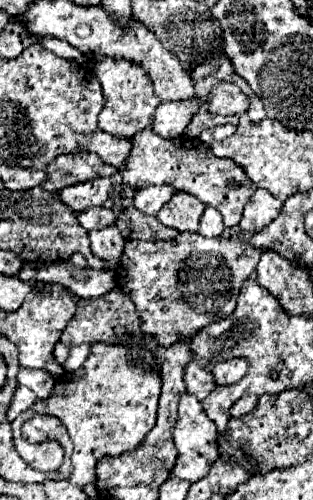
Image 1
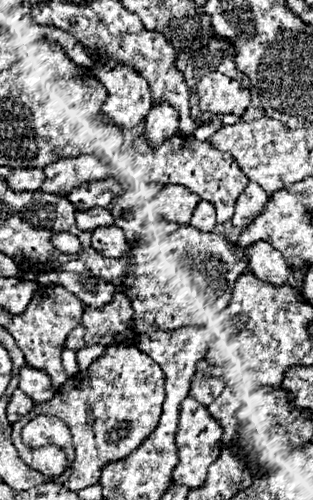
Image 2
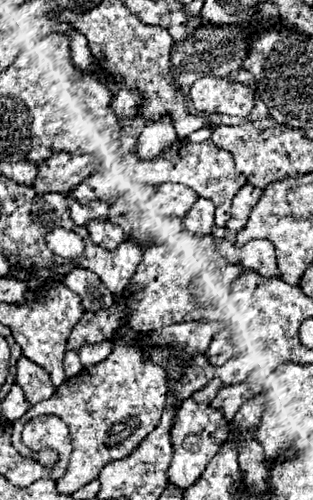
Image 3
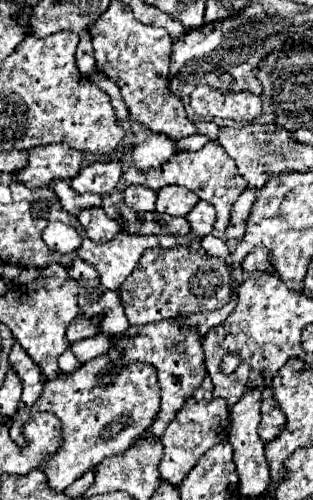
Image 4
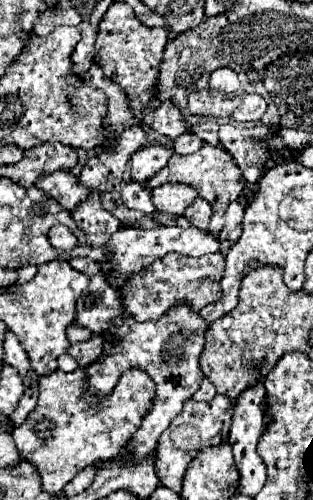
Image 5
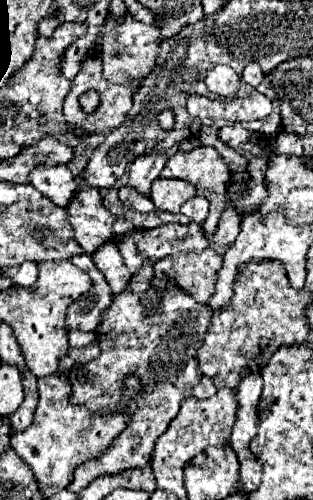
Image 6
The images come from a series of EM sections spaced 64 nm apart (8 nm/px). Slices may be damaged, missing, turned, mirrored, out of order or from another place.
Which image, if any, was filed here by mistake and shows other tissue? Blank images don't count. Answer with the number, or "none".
none

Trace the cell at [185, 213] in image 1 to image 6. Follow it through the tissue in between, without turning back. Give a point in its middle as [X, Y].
[169, 194]

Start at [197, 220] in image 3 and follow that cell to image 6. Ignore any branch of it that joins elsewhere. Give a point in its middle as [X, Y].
[197, 210]

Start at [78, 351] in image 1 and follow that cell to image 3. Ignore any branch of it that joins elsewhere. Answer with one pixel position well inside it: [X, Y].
[90, 355]

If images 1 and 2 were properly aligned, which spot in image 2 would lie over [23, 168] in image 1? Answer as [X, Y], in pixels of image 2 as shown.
[27, 173]

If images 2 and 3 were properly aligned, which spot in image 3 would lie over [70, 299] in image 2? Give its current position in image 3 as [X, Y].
[69, 299]

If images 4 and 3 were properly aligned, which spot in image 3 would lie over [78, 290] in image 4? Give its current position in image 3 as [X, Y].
[81, 295]

